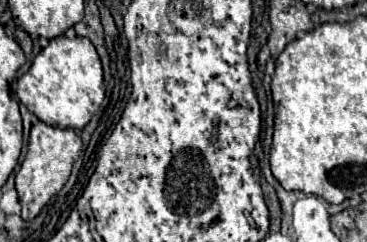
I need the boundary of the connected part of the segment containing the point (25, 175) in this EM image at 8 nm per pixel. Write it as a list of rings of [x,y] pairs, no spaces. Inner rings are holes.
[[[36,122],[32,126],[30,140],[28,140],[28,152],[16,174],[16,190],[20,196],[24,220],[36,218],[40,214],[40,210],[48,204],[48,200],[62,190],[62,186],[66,184],[66,180],[70,176],[74,160],[80,154],[80,148],[82,148],[82,140],[70,128],[62,130],[62,128],[48,126],[44,122]]]

